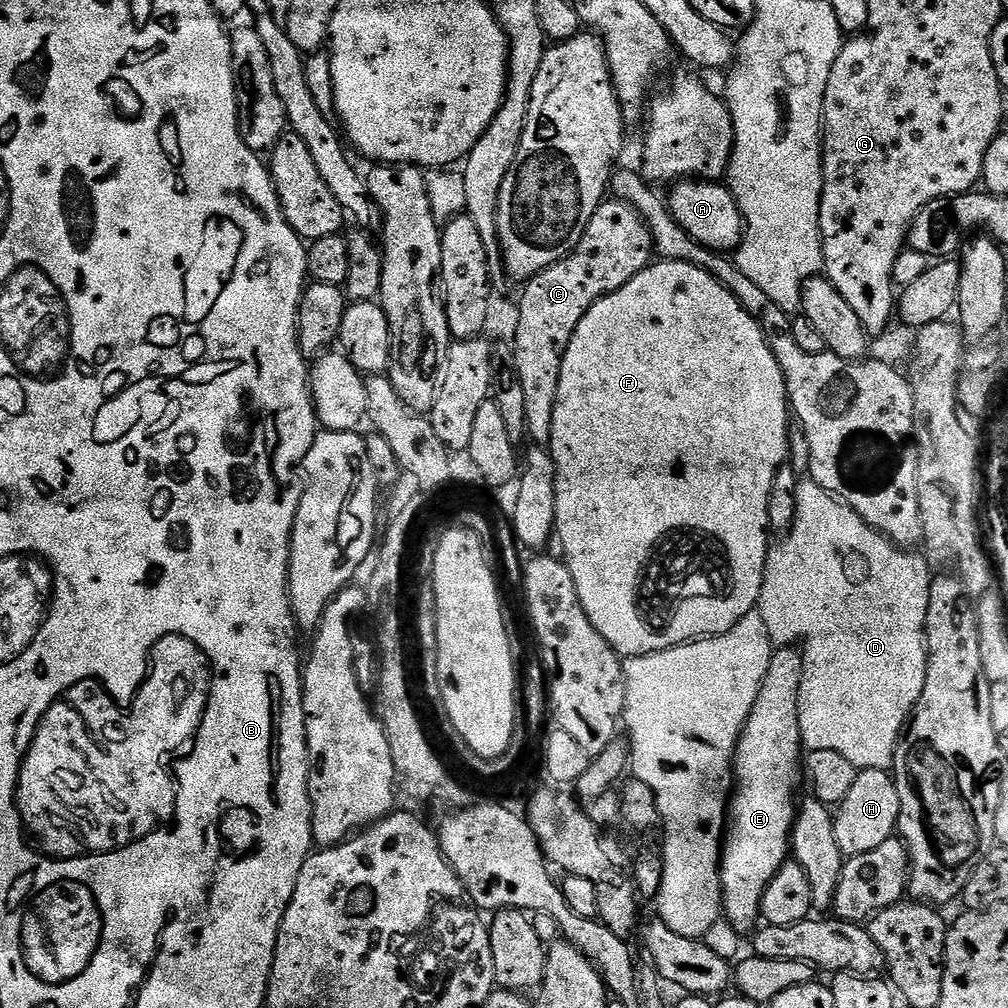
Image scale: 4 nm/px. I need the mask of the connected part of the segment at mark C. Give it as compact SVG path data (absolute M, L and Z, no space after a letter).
M605 199L600 209L590 218L578 246L568 256L563 256L554 266L542 270L534 279L523 285L524 293L520 296L520 313L516 316L516 340L514 347L518 358L518 378L522 378L522 391L526 401L526 436L533 445L548 446L552 443L554 430L554 402L558 398L558 378L562 378L562 358L578 322L603 296L616 292L630 278L634 278L643 268L654 260L654 245L648 229L648 221L638 215L634 206L624 200Z

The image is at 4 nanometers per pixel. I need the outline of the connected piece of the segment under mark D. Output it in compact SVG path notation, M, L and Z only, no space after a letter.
M810 478L797 483L796 493L798 494L798 506L796 507L792 527L789 528L787 532L783 533L783 535L777 539L780 541L778 541L777 544L775 541L768 550L768 557L766 558L766 574L764 575L764 581L762 582L762 594L760 595L758 611L762 614L762 622L766 622L766 626L768 627L768 637L771 638L773 645L802 646L804 654L804 673L802 674L802 686L800 687L800 693L798 694L798 722L800 723L801 745L803 745L808 752L813 752L814 750L834 750L837 754L843 754L846 758L850 758L850 762L858 770L866 768L873 768L874 770L891 769L892 759L896 756L896 743L900 741L901 735L912 715L912 709L915 708L917 702L919 702L920 695L924 689L924 683L926 682L926 670L928 669L928 639L926 638L924 631L926 630L926 610L930 606L930 586L934 579L934 572L931 572L933 569L930 567L929 561L925 559L923 555L920 555L921 557L915 556L915 554L912 553L915 551L905 550L901 545L893 544L888 537L883 536L880 531L867 524L865 520L849 506L849 504L844 503L840 497L832 495L832 493L826 491L822 486L818 486Z

